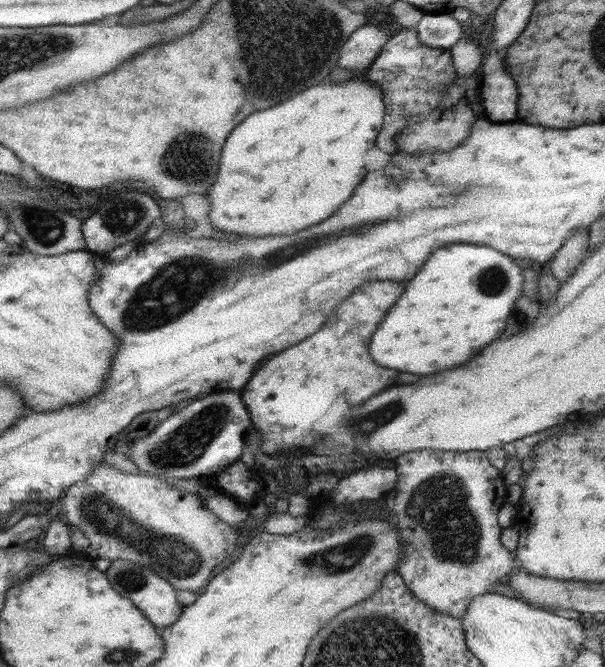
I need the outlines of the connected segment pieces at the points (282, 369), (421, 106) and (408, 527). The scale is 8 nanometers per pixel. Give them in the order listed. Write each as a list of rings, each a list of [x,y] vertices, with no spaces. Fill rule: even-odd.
[[[391,280],[364,282],[328,316],[319,332],[315,332],[309,338],[305,338],[303,342],[279,352],[277,356],[269,356],[260,363],[251,378],[248,378],[249,382],[242,389],[240,397],[242,404],[248,410],[252,426],[259,431],[262,440],[260,450],[264,454],[268,455],[281,448],[290,447],[297,447],[301,452],[308,450],[310,453],[311,444],[315,444],[319,440],[319,436],[311,432],[311,424],[317,422],[321,416],[325,416],[325,412],[329,410],[329,406],[335,398],[349,396],[349,404],[359,406],[373,394],[379,394],[381,390],[395,384],[397,372],[377,366],[369,358],[367,344],[369,344],[371,334],[375,332],[375,328],[387,314],[387,310],[395,304],[395,300],[401,294],[403,294],[403,286],[399,286],[399,282],[391,282]]]
[[[403,28],[391,36],[364,74],[365,79],[375,83],[383,95],[383,121],[374,146],[387,154],[397,153],[394,136],[405,128],[409,117],[417,117],[417,122],[421,122],[433,107],[436,108],[436,102],[442,97],[448,82],[457,77],[449,51],[422,45],[413,28]]]
[[[431,448],[397,456],[394,467],[396,481],[386,492],[385,506],[397,518],[395,527],[403,538],[396,572],[415,599],[439,615],[461,620],[476,596],[493,593],[493,588],[506,582],[513,570],[513,553],[500,543],[498,512],[507,502],[508,493],[501,472],[489,464],[486,451],[443,452]]]

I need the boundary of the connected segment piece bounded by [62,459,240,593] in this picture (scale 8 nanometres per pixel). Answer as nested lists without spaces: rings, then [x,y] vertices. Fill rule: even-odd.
[[[103,459],[100,460],[98,464],[94,464],[94,469],[86,478],[81,479],[79,482],[65,489],[63,495],[62,504],[65,508],[67,525],[71,529],[79,529],[85,535],[85,538],[89,540],[89,546],[94,548],[96,556],[99,556],[99,558],[107,558],[107,560],[117,560],[117,558],[119,558],[121,560],[128,560],[132,563],[148,566],[157,576],[163,577],[163,580],[166,580],[176,591],[188,590],[193,593],[202,591],[203,587],[208,583],[207,580],[209,580],[209,576],[211,576],[211,570],[213,570],[217,564],[221,564],[225,558],[229,558],[240,543],[238,527],[227,525],[227,523],[215,517],[214,513],[206,509],[204,506],[204,499],[198,494],[181,492],[166,481],[158,479],[156,476],[123,473],[105,464]]]

